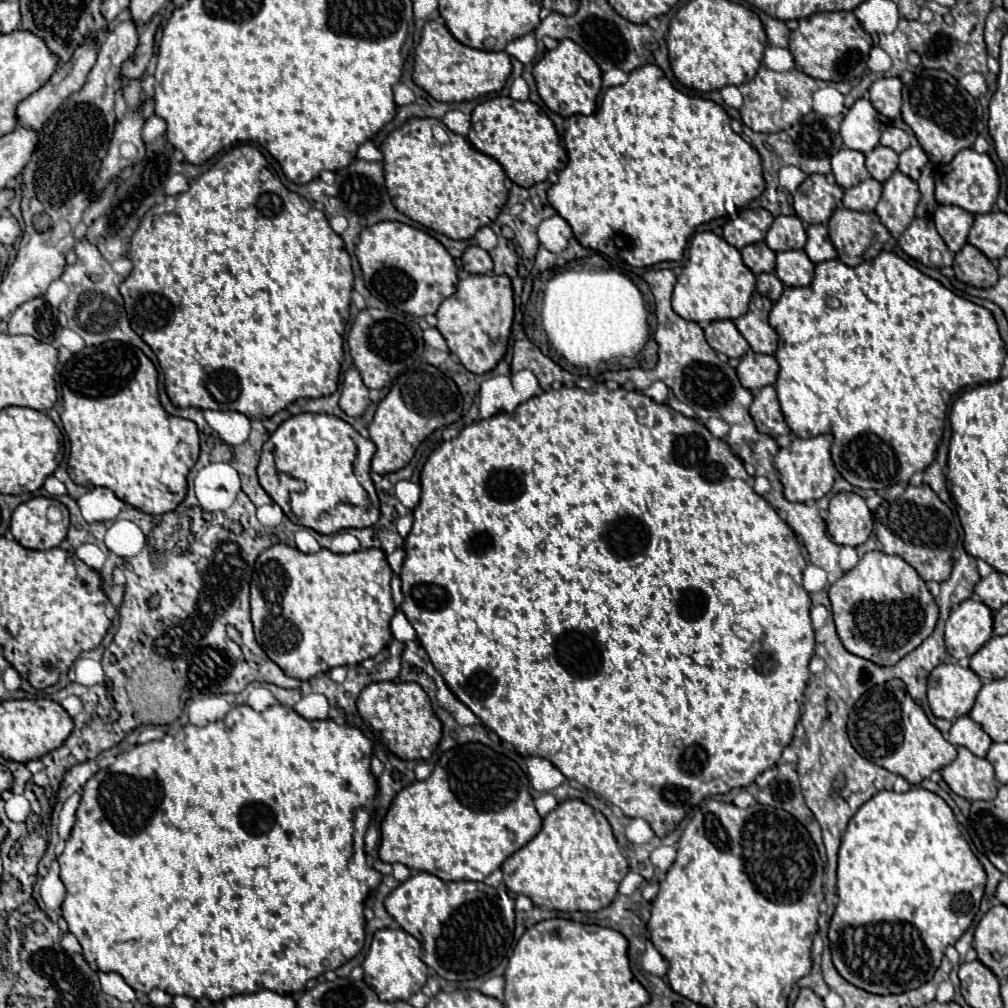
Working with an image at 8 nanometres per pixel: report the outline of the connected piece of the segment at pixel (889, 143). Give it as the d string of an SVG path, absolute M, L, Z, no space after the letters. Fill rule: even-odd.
M888 127L882 137L880 137L880 145L894 149L896 153L902 153L904 149L908 149L912 145L912 137L908 133L904 133L898 127Z

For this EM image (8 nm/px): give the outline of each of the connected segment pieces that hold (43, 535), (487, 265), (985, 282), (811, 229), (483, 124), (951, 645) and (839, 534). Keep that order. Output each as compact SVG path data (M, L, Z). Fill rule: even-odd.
M32 497L20 503L10 519L10 531L14 539L26 549L52 549L58 547L68 531L68 509L48 497ZM56 507L62 513L60 521L48 519L48 509Z
M470 245L464 251L462 263L464 263L464 269L468 273L480 273L480 275L492 273L492 259L490 259L490 255L484 249L480 249L478 245Z
M968 243L956 253L952 269L958 281L978 289L988 289L998 281L998 271L990 263L990 259L984 257L984 253L980 253L976 247Z
M808 225L806 233L808 233L808 243L806 243L804 251L812 263L836 259L836 249L828 239L826 225Z
M494 97L480 103L472 111L472 127L468 141L480 153L496 159L508 179L520 187L532 187L546 181L550 171L560 171L568 163L566 149L562 147L554 123L532 101L514 101L510 97Z
M974 599L962 601L946 621L946 649L952 657L972 657L992 637L992 611Z
M838 493L830 499L826 527L834 543L858 547L872 533L872 513L856 493Z

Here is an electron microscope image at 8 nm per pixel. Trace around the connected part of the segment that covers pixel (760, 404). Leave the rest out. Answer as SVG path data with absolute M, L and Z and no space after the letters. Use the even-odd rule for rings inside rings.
M772 385L760 389L754 395L754 403L750 407L750 415L756 423L756 429L764 435L770 437L778 437L778 435L790 435L788 425L784 423L782 411L780 411L780 403L776 397L776 391Z

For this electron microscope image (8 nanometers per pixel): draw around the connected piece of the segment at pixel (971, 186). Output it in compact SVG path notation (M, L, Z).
M974 149L960 151L954 157L954 161L950 163L950 173L948 173L948 165L942 165L938 169L938 173L934 175L934 179L936 179L936 201L938 203L958 205L972 215L988 213L992 209L992 205L998 197L998 189L1000 189L998 173L996 173L996 167L992 163L992 159L988 155L976 153Z

